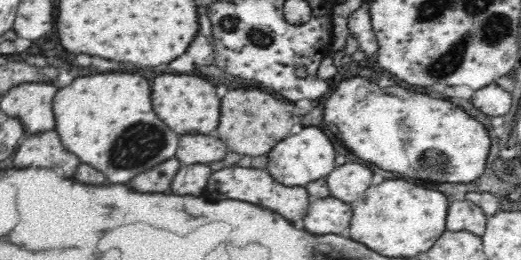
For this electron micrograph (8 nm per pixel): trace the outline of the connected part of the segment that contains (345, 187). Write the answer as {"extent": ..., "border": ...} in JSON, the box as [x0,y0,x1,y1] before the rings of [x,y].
{"extent":[327,163,373,203],"border":[[[361,163],[337,165],[327,175],[327,183],[331,189],[331,196],[341,199],[345,203],[351,203],[351,201],[359,199],[365,193],[365,189],[371,187],[373,171]]]}

